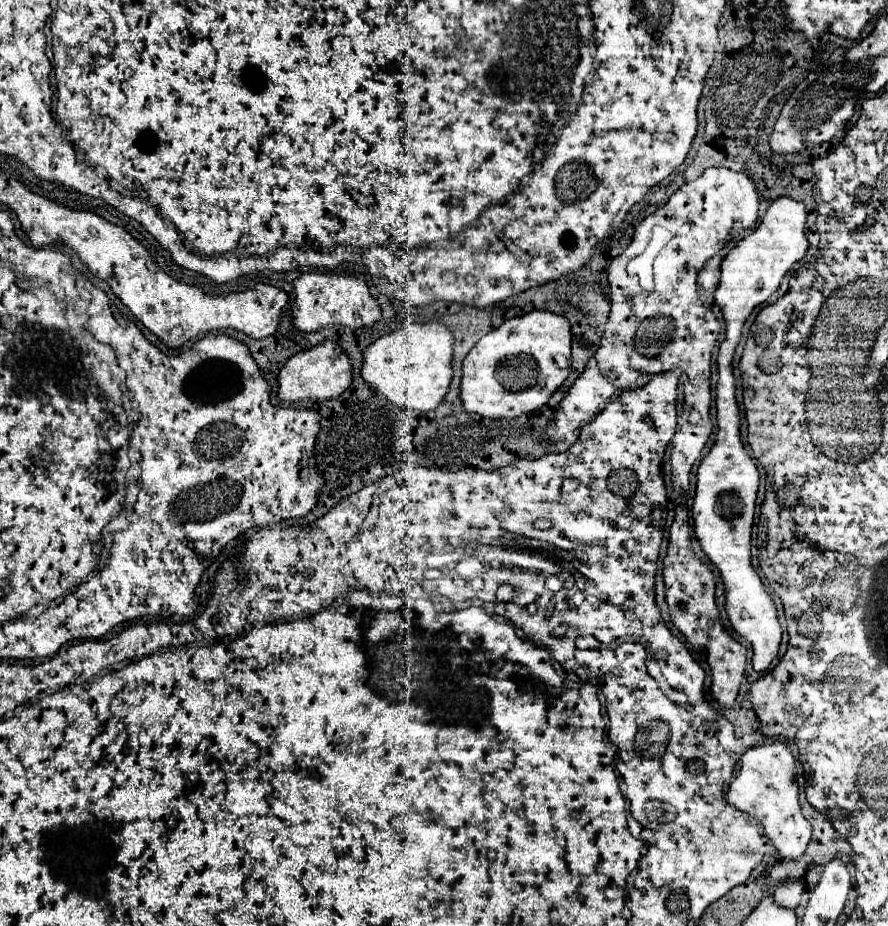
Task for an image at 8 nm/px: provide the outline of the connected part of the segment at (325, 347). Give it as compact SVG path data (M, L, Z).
M325 340L313 348L301 350L295 356L291 356L285 366L281 368L277 380L279 380L279 398L285 402L297 402L297 400L313 400L321 402L327 398L337 398L351 386L351 374L353 366L349 356L339 348L335 340Z

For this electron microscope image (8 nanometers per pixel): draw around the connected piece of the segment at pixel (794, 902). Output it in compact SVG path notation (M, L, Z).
M785 878L781 886L775 888L775 902L779 902L781 906L797 908L801 902L801 894L803 894L803 882L799 878Z

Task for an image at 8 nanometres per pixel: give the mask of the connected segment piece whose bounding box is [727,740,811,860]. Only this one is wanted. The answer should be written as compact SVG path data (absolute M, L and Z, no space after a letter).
M771 742L761 746L751 746L741 756L741 770L737 778L729 784L727 802L741 812L757 818L765 828L765 834L781 852L783 858L799 858L809 840L811 824L803 816L799 806L799 786L795 782L795 758L785 742Z

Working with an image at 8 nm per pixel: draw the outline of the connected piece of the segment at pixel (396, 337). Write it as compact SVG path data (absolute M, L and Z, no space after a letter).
M441 320L407 324L377 338L365 350L365 362L361 370L363 380L395 406L413 408L419 412L433 410L445 398L453 378L453 342L451 330Z

